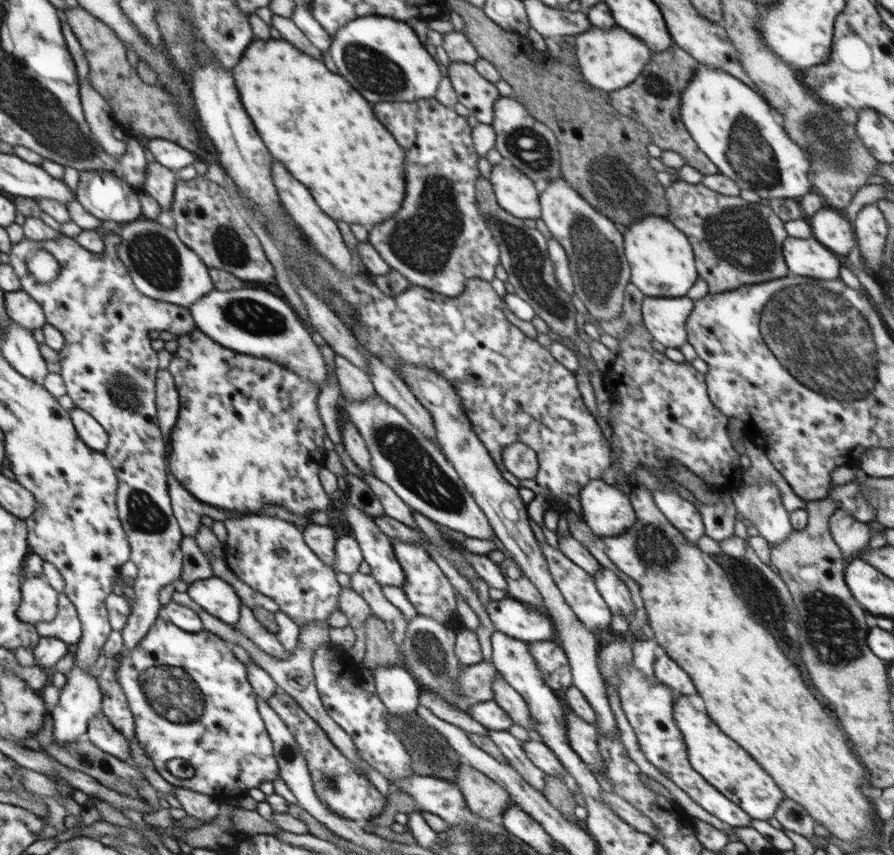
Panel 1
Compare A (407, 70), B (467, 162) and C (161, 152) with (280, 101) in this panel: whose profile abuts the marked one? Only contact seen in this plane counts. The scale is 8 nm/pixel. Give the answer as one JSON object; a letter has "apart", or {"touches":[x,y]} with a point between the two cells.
{"A":{"touches":[354,88]},"B":{"touches":[403,164]},"C":"apart"}

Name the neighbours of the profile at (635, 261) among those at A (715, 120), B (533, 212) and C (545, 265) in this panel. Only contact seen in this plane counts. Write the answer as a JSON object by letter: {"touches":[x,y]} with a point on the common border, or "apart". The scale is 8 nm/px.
{"A":"apart","B":"apart","C":"apart"}

